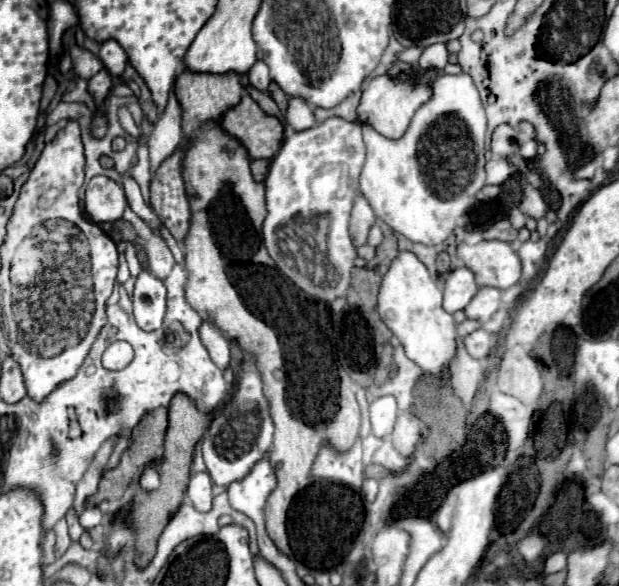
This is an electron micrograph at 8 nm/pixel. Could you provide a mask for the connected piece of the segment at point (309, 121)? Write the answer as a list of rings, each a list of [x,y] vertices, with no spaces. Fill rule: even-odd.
[[[291,96],[289,98],[289,106],[285,112],[285,120],[293,130],[307,130],[315,124],[315,116],[313,116],[313,106],[307,104],[303,98],[299,96]]]

